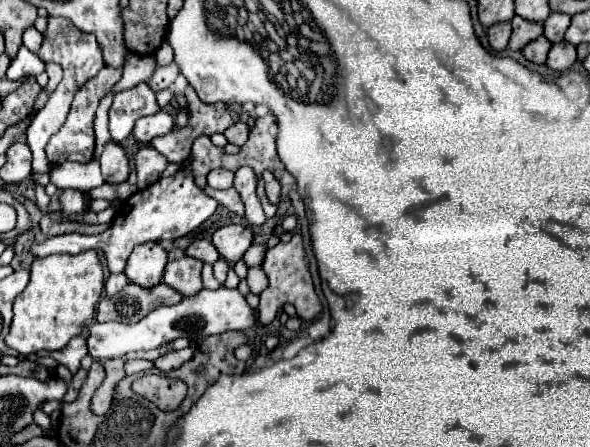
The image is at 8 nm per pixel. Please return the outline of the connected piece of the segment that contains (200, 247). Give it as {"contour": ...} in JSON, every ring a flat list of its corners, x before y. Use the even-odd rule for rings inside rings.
{"contour":[[195,240,189,248,187,248,187,254,197,258,197,260,203,260,203,262,209,262,209,264,215,264,219,260,217,256,217,248,213,248,213,242,211,240]]}

